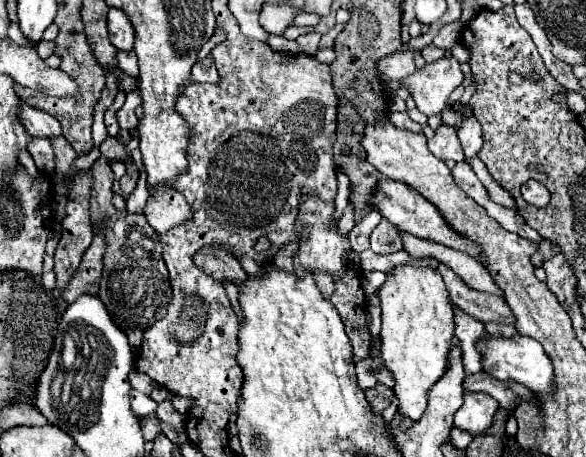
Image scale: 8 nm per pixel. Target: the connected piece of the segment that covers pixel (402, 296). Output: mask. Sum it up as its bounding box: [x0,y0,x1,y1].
[377,265,455,419]

